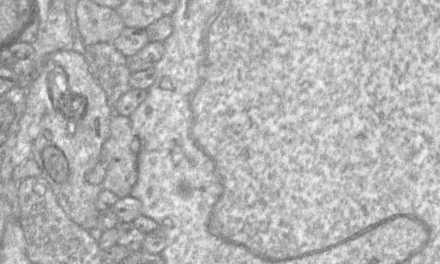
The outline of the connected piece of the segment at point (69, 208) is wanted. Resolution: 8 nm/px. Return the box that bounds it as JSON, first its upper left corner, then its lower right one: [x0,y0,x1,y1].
[32,49,114,231]

